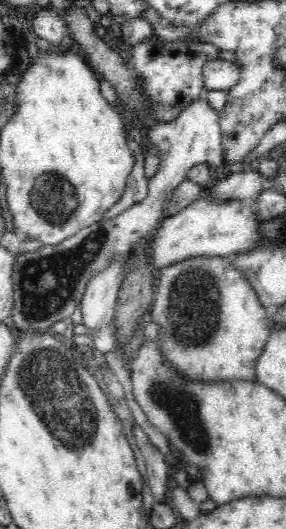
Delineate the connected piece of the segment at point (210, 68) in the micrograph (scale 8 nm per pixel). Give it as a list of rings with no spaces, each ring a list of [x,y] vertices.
[[[217,58],[203,65],[204,88],[208,91],[231,90],[239,81],[240,68],[234,62]]]

